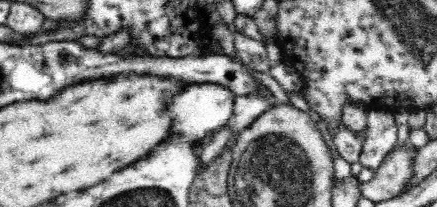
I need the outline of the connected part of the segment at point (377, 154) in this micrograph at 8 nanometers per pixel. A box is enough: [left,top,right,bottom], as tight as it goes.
[359,110,398,169]

